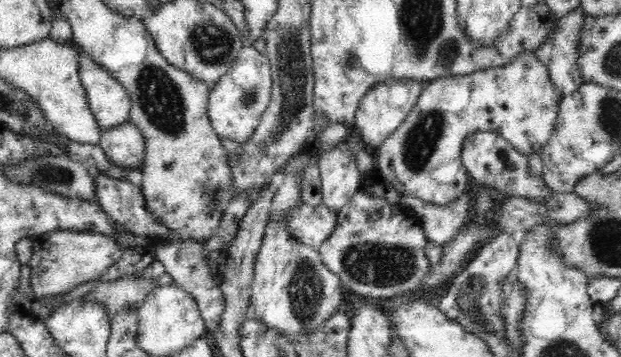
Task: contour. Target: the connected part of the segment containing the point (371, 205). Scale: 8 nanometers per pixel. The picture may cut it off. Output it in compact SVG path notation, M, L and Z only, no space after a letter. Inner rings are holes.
M358 190L341 210L331 236L317 248L320 262L341 279L342 286L371 298L411 295L430 269L424 250L428 238L411 208L391 204Z

